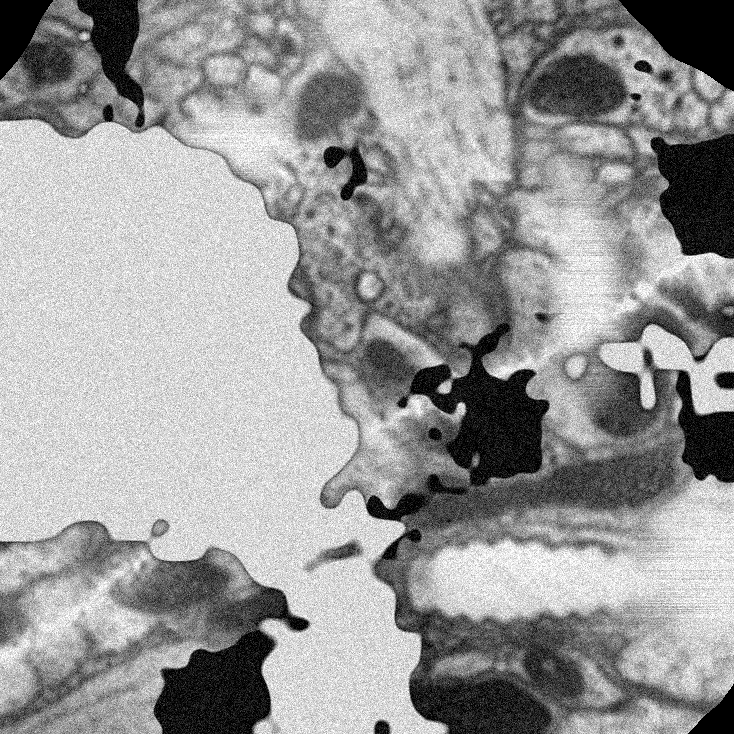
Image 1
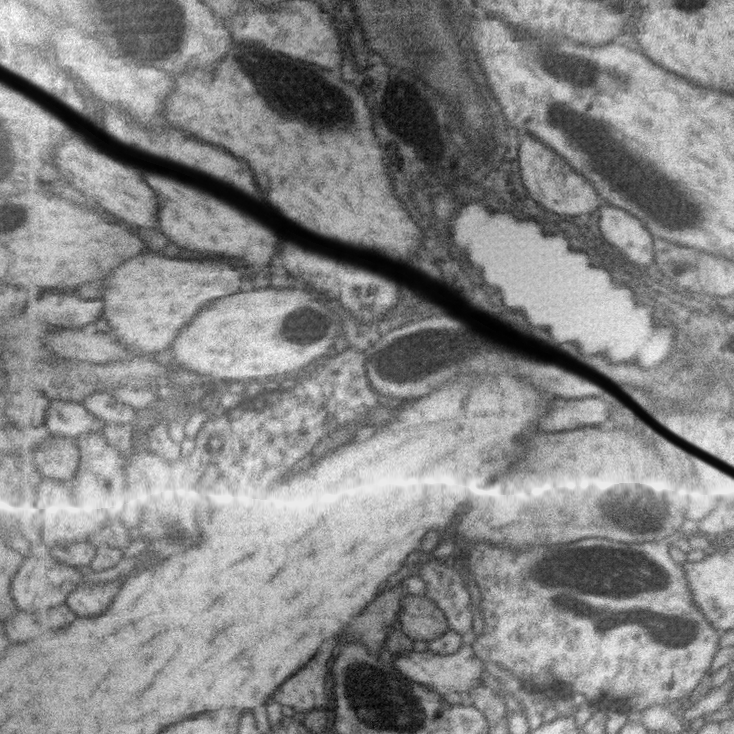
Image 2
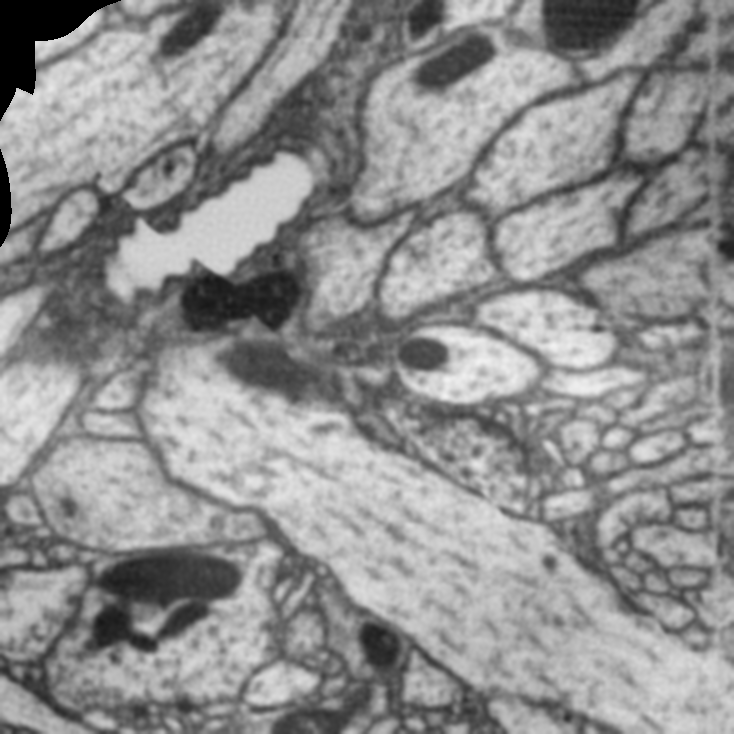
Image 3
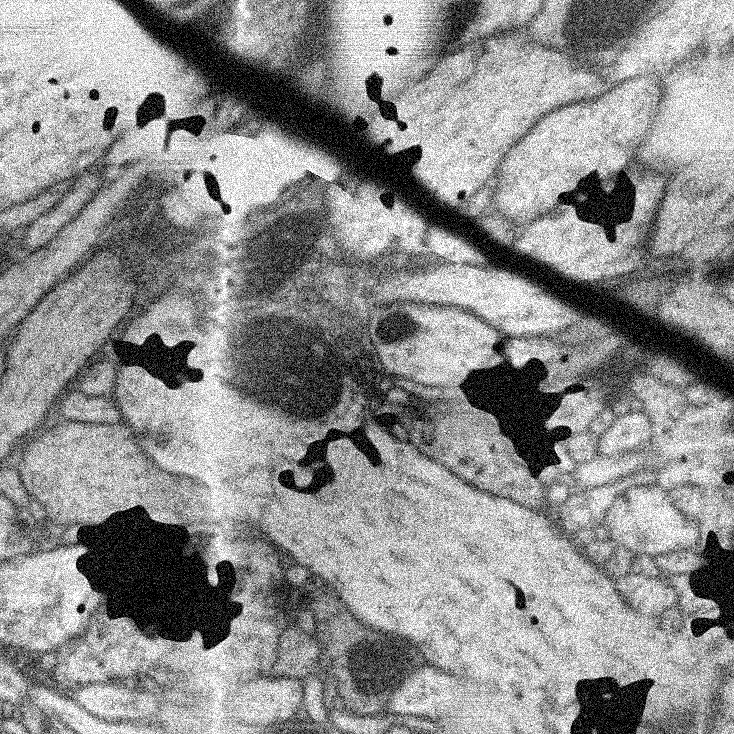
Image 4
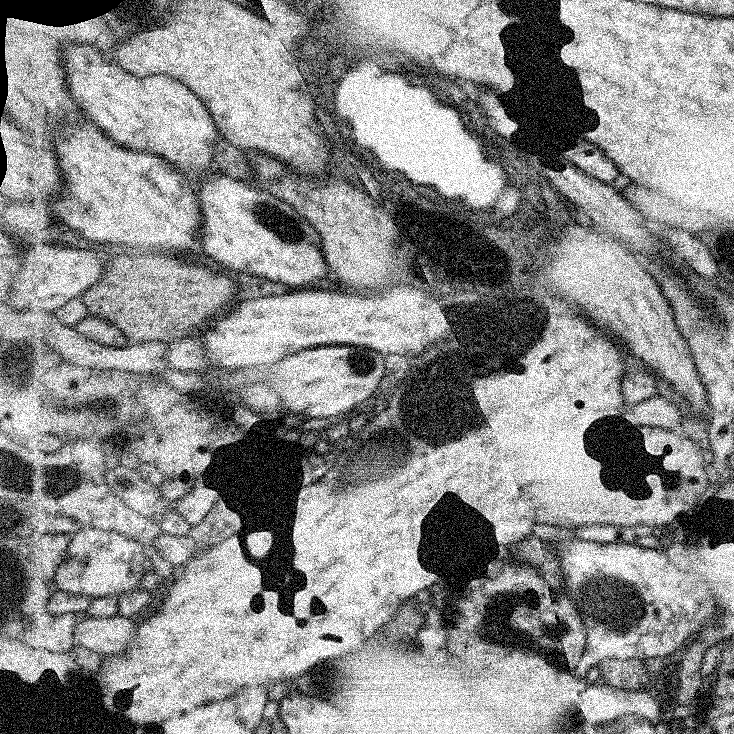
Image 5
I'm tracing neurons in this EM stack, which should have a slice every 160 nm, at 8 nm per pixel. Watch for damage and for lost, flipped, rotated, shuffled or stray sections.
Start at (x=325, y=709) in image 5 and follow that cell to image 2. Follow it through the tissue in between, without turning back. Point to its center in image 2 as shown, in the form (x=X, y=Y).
(x=308, y=690)

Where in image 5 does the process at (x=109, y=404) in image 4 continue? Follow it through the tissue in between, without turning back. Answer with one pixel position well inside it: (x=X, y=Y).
(x=658, y=412)

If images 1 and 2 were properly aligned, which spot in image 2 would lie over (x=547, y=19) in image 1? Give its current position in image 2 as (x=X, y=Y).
(x=302, y=726)

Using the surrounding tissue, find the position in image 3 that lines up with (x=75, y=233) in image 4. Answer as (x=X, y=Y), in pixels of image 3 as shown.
(x=65, y=259)

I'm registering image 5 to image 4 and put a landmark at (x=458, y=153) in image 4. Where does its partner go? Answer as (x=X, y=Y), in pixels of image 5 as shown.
(x=279, y=130)

